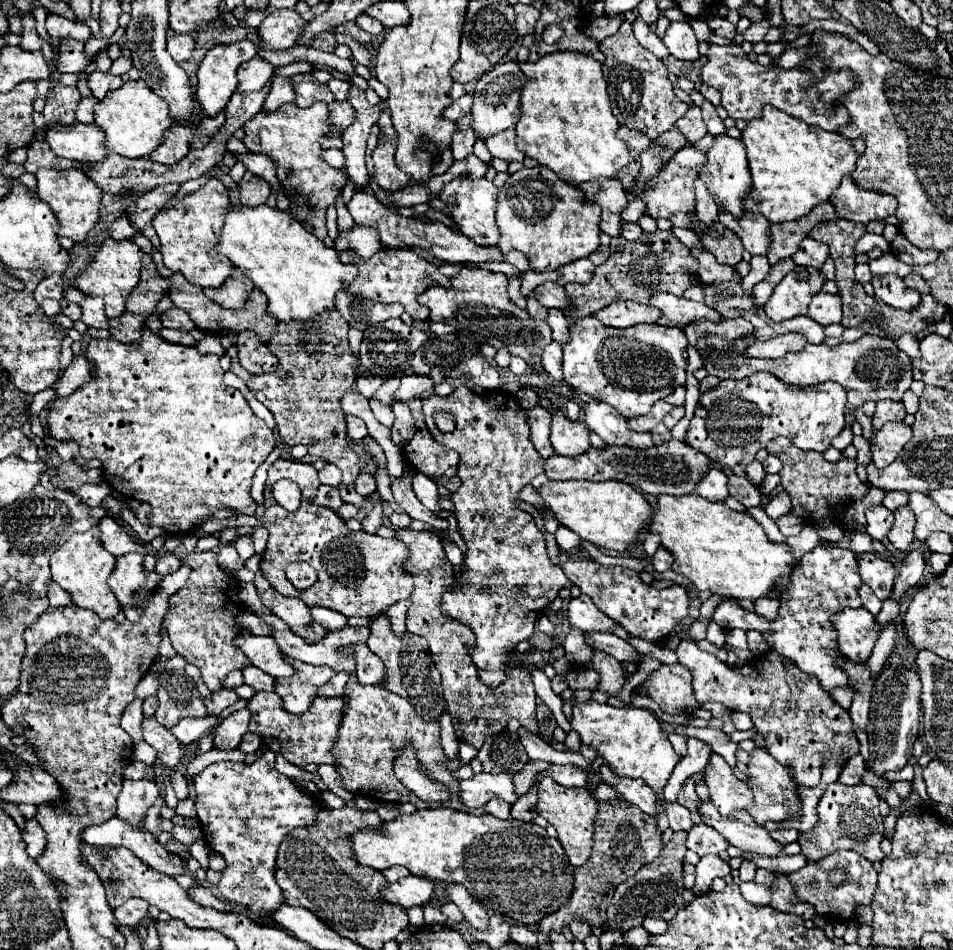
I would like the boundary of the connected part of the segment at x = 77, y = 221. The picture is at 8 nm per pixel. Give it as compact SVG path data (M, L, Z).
M39 170L37 174L37 196L47 202L53 210L53 214L59 220L59 236L69 236L73 242L83 242L87 234L93 230L93 226L99 220L99 208L101 208L101 196L103 190L81 170Z

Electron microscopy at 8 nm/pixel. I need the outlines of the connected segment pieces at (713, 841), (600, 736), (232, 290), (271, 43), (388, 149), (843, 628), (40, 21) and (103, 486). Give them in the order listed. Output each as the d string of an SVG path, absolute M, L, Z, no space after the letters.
M695 826L695 830L689 832L687 836L687 848L693 850L699 856L707 856L707 854L719 854L723 850L727 850L729 842L711 826Z
M581 702L573 706L573 720L571 728L579 732L581 742L587 746L593 746L599 756L609 762L613 772L617 776L627 778L643 778L651 790L657 796L657 824L659 830L667 830L667 816L665 816L665 800L663 800L663 788L681 760L681 756L673 750L669 742L669 734L663 730L661 720L645 710L645 708L615 708L609 704L597 704L597 702Z
M235 270L233 276L219 288L219 290L205 290L205 294L215 300L219 306L225 306L225 308L243 308L245 302L249 300L249 294L251 294L251 286L253 282L241 272L241 270Z
M275 10L259 26L259 34L263 40L261 48L283 50L297 46L305 26L307 22L295 10Z
M383 124L383 128L379 128L379 130L381 130L379 132L379 144L373 150L377 184L383 190L401 190L407 186L411 176L395 166L395 158L393 158L395 148L397 148L395 130L391 124Z
M865 608L841 610L835 614L833 622L839 632L839 650L853 662L867 662L879 640L875 616Z
M42 6L35 7L32 14L33 14L33 17L35 18L35 21L36 21L37 33L44 40L51 42L51 37L45 29L45 22L46 22L46 19L47 19L46 9Z
M105 480L101 484L85 484L79 490L75 490L75 494L81 496L89 506L99 506L103 502L103 498L107 498L111 492L113 490Z

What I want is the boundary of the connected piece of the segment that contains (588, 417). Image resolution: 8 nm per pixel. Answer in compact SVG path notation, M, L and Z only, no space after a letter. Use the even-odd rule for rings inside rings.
M591 402L585 404L585 422L589 430L599 434L607 446L629 446L637 450L653 448L649 432L635 432L627 426L627 420L609 404Z

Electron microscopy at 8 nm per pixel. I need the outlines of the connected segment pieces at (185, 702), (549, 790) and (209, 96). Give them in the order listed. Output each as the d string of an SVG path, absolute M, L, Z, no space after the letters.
M165 670L159 674L159 708L155 718L165 728L175 726L183 718L205 718L207 708L197 690L195 680L185 670Z
M549 776L541 778L537 784L537 812L557 830L559 842L563 844L567 858L573 866L583 866L593 850L593 832L595 832L595 818L599 814L599 804L587 788L565 788L553 782Z
M243 40L243 42L237 42L237 44L229 44L229 46L219 44L219 46L213 46L207 52L207 56L203 58L203 62L199 64L199 70L197 70L199 82L197 82L197 92L195 92L195 98L201 106L203 116L213 118L227 106L231 94L237 88L237 66L251 60L255 54L257 54L257 46L251 40Z

